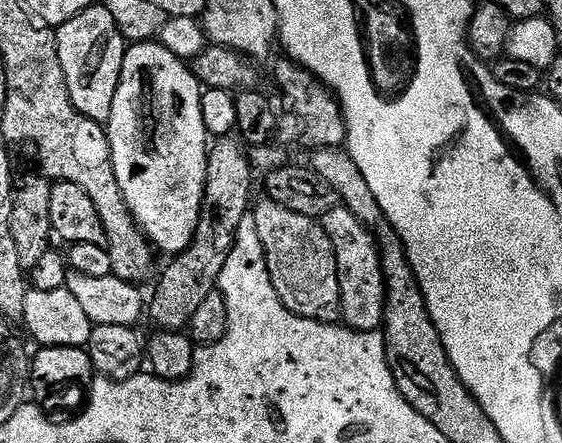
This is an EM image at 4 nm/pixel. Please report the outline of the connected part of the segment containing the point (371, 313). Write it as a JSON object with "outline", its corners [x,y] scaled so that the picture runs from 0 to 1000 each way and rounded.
{"outline":[[[614,465],[591,472],[584,485],[571,490],[569,503],[598,564],[609,675],[605,713],[614,738],[626,740],[632,749],[674,747],[687,720],[687,630],[667,526],[641,503],[633,483],[626,483],[626,474]]]}

